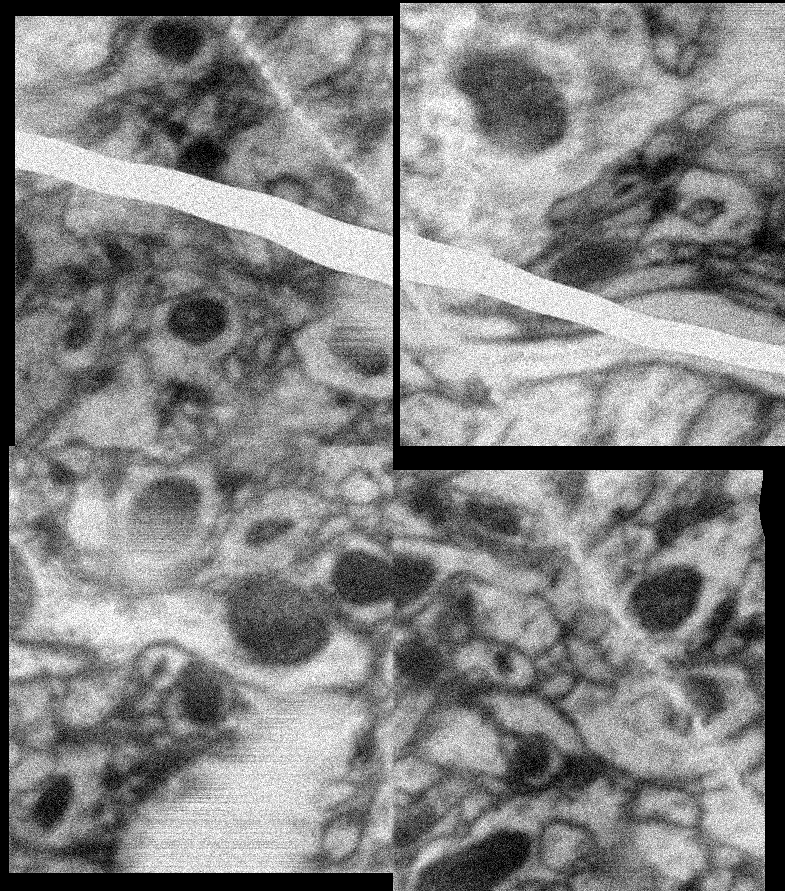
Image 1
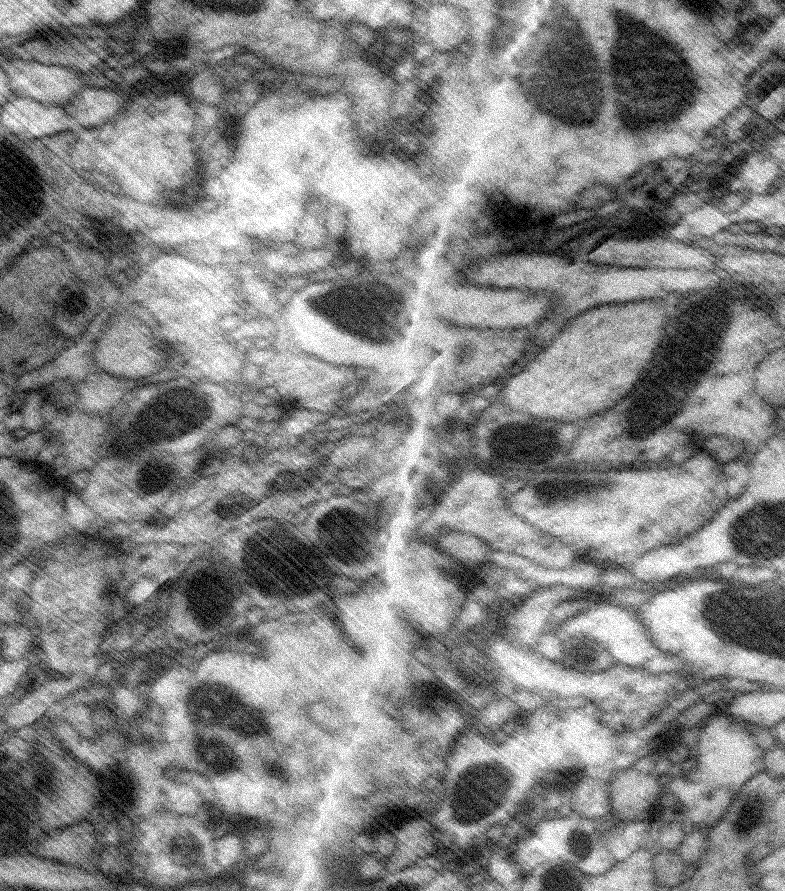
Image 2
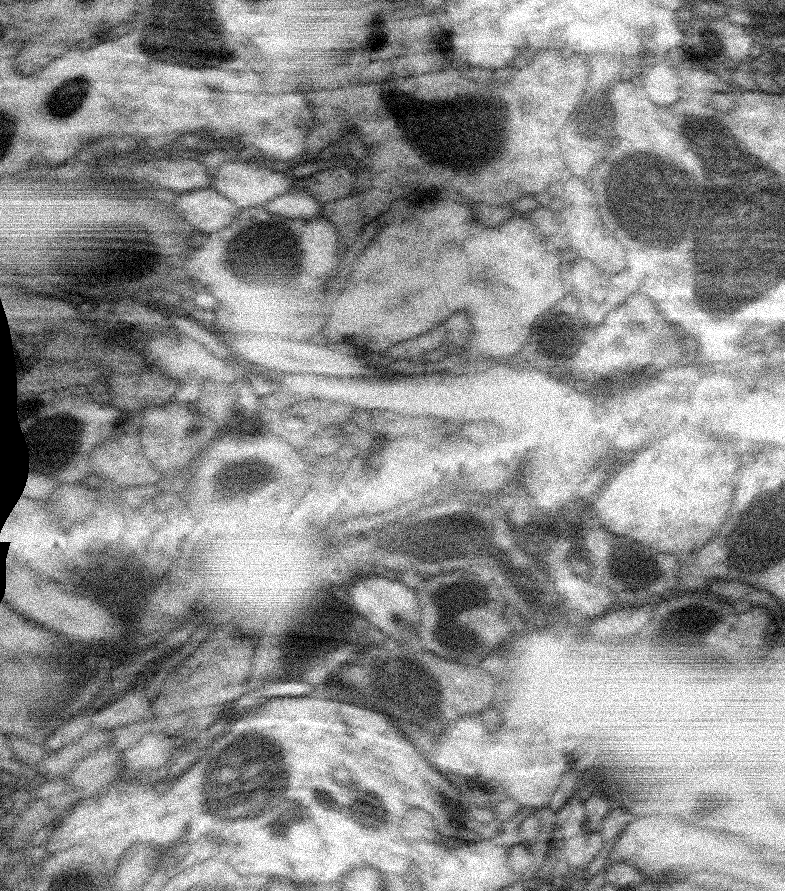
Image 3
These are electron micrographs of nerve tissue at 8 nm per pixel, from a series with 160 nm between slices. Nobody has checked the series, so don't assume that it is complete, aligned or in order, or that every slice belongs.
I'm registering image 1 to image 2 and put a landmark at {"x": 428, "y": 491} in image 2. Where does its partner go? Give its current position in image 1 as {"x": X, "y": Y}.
{"x": 412, "y": 573}

